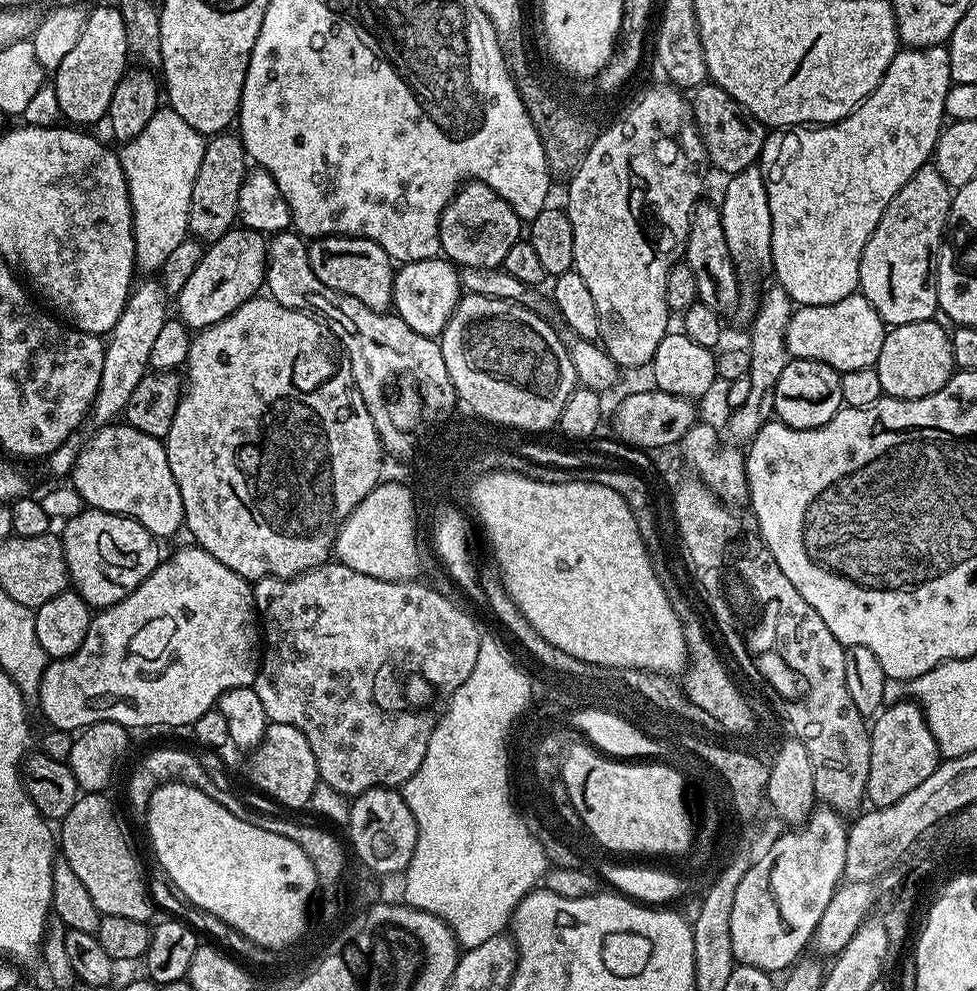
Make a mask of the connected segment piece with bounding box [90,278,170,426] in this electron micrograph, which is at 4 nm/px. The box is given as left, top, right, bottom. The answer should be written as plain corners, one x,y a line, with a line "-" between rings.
144,278
128,293
128,301
118,314
118,322
107,333
102,362
102,382
98,382
98,394
92,403
90,420
93,425
103,426
113,423
123,413
130,394
142,378
148,375
150,350
154,350
154,341
162,331
162,326
170,319
170,297
159,279

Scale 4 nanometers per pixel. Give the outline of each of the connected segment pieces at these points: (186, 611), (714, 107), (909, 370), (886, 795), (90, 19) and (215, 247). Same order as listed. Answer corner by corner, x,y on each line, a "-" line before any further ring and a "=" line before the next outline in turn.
198,546
192,548
180,548
173,556
165,555
151,576
145,578
129,596
122,598
122,602
111,604
110,607
97,611
90,622
90,630
86,630
86,638
74,654
70,654
61,660
52,660
46,666
42,674
42,682
38,693
40,708
44,716
49,720
53,729
75,733
82,728
88,728
98,722
118,722
122,727
129,730
135,728
152,728
155,724
165,724
168,728
187,729
206,710
217,707
220,695
235,688
250,688
256,683
256,673
262,659
262,632
258,627
258,613
256,601
252,599
253,585
244,580
230,566
222,566
214,554
202,550
=
705,82
691,93
690,107
694,128
706,153
706,160
718,171
724,172
723,174
741,172
759,161
766,139
765,125
755,120
738,102
734,102
734,98
726,94
726,90
722,90
717,84
=
939,319
910,322
889,327
884,334
882,354
874,365
878,379
882,381
884,396
894,400
926,398
942,386
954,374
952,362
952,337
949,329
939,324
=
904,698
899,702
889,703
873,720
876,721
871,721
870,724
870,778
866,796
869,801
873,800
873,805
883,806
898,802
902,794
910,794
914,786
926,782
926,778
930,778
930,774
934,774
934,770
940,765
942,757
924,712
911,699
=
119,7
112,8
92,8
89,11
86,22
82,26
82,35
79,36
74,50
62,58
62,62
54,69
56,76
56,104
60,107
60,112
65,116
67,123
72,126
88,126
84,124
96,124
105,119
108,115
110,98
114,98
114,86
118,82
126,69
129,67
130,57
127,50
126,23
=
243,226
232,228
205,247
202,262
198,262
194,274
186,278
186,286
182,286
180,293
174,297
175,315
190,330
222,322
222,318
234,314
238,306
265,287
267,274
268,240
265,233

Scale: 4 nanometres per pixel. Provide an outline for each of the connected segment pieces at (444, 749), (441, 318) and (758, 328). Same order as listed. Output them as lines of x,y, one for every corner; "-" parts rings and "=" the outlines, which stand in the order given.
485,635
478,646
478,662
475,663
474,670
470,672
466,682
447,701
446,707
441,711
436,721
434,730
430,734
426,758
422,758
422,766
418,766
415,774
402,786
404,801
406,806
410,806
410,814
414,814
414,822
416,829
418,829
418,842
414,850
414,858
410,858
408,869
402,874
402,880
404,880
403,903
408,904
411,908
426,910
437,916
442,922
446,922
456,936
457,945
464,950
482,946
482,942
490,942
490,938
501,935
509,927
518,902
522,902
524,895
533,891
543,881
550,867
550,863
541,855
536,840
533,840
528,831
525,831
520,820
516,815
513,815
512,807
509,807
505,787
505,758
504,752
500,752
500,736
504,736
504,728
508,728
508,720
512,720
512,716
516,716
516,712
520,712
520,708
524,708
524,700
528,700
528,679
530,679
529,673
524,673
512,661
511,654
494,637
=
447,258
434,260
409,260
396,268
392,287
392,308
414,334
439,338
444,332
446,322
458,306
462,289
457,265
=
771,286
759,297
756,305
756,315
750,321
752,327
752,385
750,386
750,398
742,402
742,406
731,409
732,417
728,420
728,432
733,441
751,442
758,434
758,430
764,421
773,419
774,416
774,390
778,386
778,378
782,378
782,370
786,370
789,362
788,347
784,341
786,326
790,322
794,305
786,294
786,290
779,286

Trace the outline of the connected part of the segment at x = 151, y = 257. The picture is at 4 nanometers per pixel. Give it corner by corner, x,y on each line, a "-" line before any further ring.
164,106
146,122
146,130
138,138
127,141
121,147
124,149
119,149
132,203
136,267
141,273
159,273
170,253
189,239
190,194
194,194
194,178
198,178
198,166
202,166
205,143
205,137

